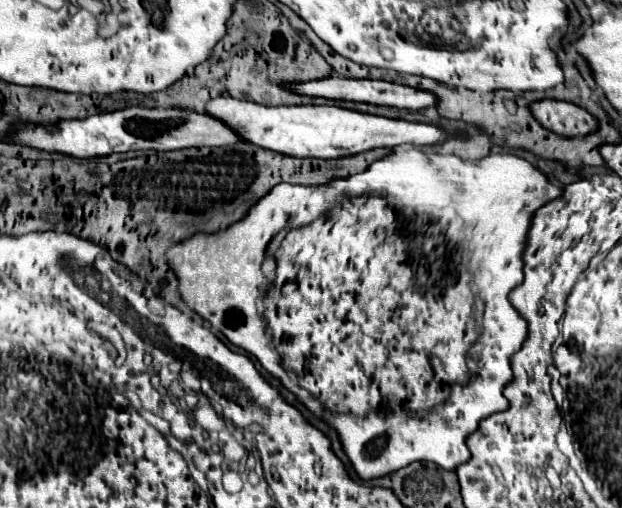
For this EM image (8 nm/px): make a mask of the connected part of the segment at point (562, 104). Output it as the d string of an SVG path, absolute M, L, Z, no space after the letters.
M536 101L532 103L532 113L546 129L564 137L580 137L598 129L594 115L568 101Z

